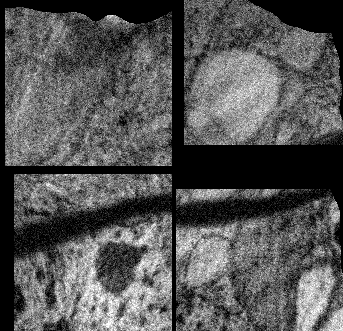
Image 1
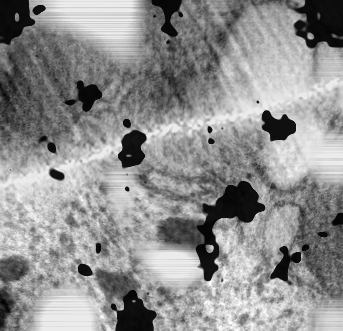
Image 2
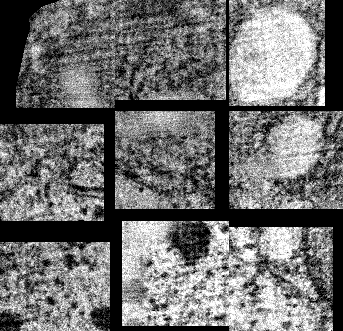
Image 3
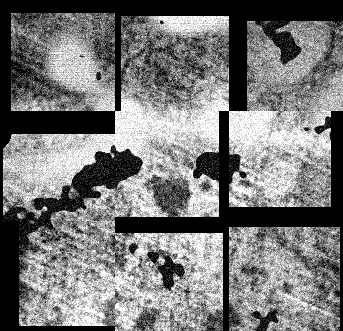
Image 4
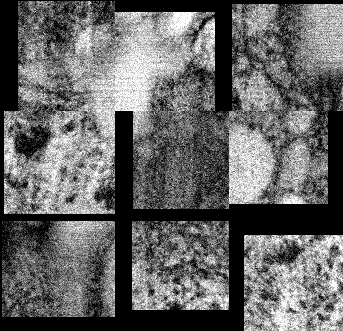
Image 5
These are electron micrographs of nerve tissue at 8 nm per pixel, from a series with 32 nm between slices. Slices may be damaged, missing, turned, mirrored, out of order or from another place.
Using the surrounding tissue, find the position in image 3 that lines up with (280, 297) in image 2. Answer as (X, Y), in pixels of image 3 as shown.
(277, 309)

